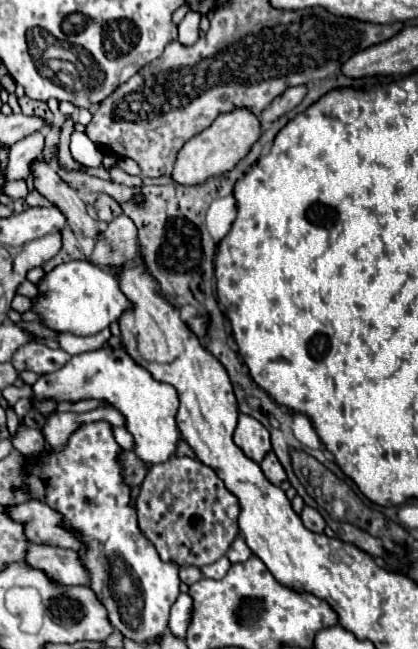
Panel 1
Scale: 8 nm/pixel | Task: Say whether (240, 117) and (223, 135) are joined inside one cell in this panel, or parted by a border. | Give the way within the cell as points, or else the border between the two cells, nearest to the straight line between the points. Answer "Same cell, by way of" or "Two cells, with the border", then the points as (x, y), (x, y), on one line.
Same cell, by way of (233, 129)

